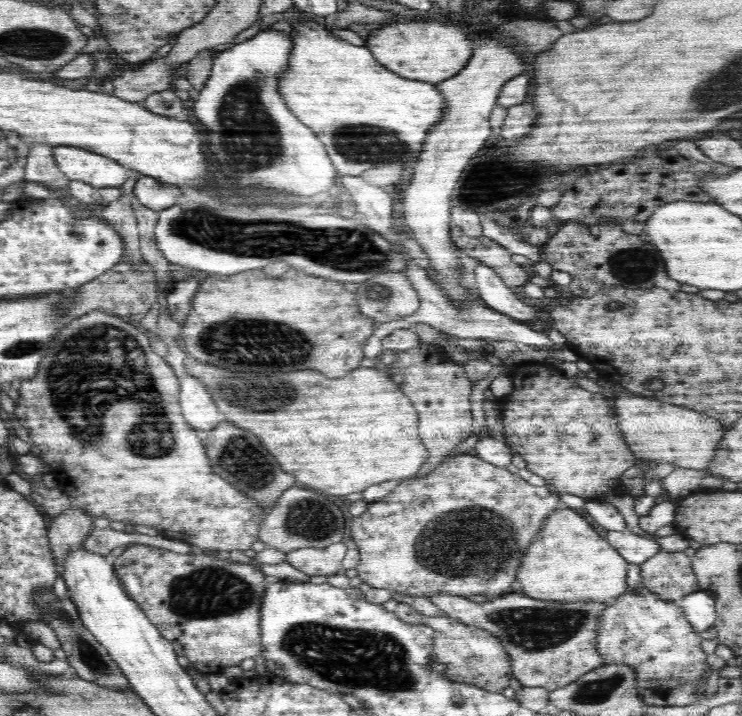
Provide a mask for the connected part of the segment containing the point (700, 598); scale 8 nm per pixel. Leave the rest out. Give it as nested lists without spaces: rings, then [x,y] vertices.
[[[704,589],[675,601],[692,625],[692,631],[700,634],[715,624],[715,602],[715,594]]]

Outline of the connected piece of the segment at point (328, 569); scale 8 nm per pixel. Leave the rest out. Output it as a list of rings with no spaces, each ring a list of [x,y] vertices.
[[[344,541],[325,547],[309,547],[286,553],[286,563],[308,576],[343,573],[342,561],[348,552]]]

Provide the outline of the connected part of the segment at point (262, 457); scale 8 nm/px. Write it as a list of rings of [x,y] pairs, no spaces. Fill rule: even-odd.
[[[225,419],[220,421],[216,428],[207,431],[206,440],[208,442],[204,446],[214,474],[226,478],[226,482],[230,482],[236,490],[256,501],[262,509],[272,508],[284,491],[296,484],[294,476],[282,472],[276,458],[270,452],[266,452],[266,448],[260,444],[260,440],[254,434],[236,428]]]

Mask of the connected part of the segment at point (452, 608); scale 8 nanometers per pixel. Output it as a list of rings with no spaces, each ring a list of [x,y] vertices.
[[[513,592],[482,603],[442,593],[432,594],[428,598],[450,618],[498,638],[510,656],[513,678],[520,680],[524,687],[542,686],[548,692],[558,690],[570,682],[576,682],[590,670],[606,665],[604,657],[596,649],[596,639],[598,614],[608,602],[543,601]]]

